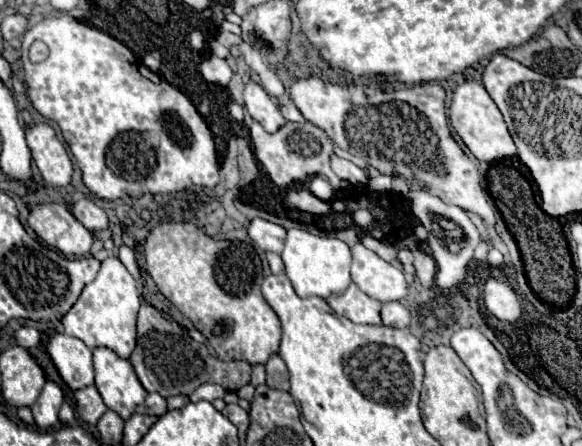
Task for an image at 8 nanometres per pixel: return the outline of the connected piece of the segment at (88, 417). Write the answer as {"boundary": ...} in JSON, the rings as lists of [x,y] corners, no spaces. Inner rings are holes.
{"boundary":[[[94,385],[86,387],[86,389],[80,389],[74,393],[74,399],[76,399],[76,409],[78,409],[78,415],[82,417],[84,423],[88,425],[96,425],[98,419],[104,415],[104,411],[108,409],[98,393],[98,389]]]}

